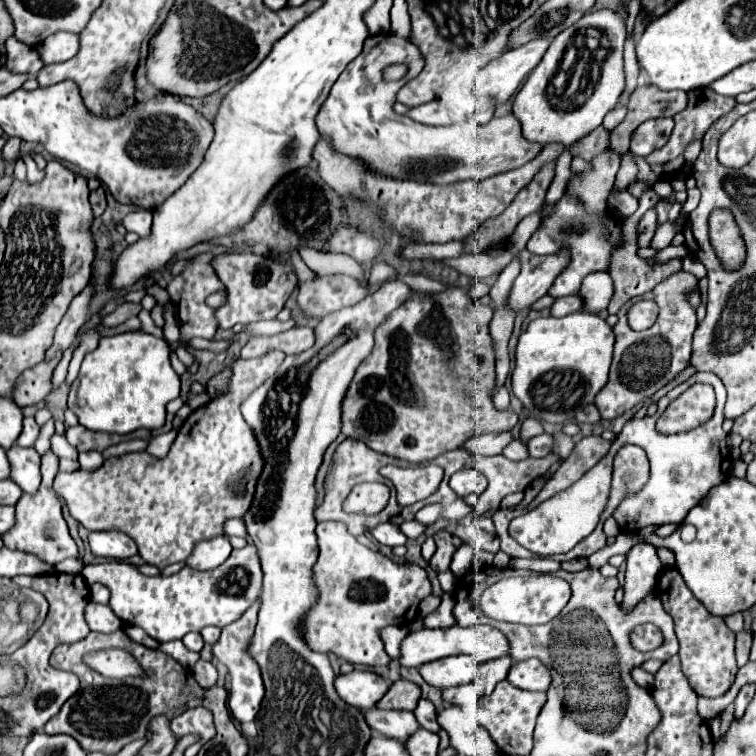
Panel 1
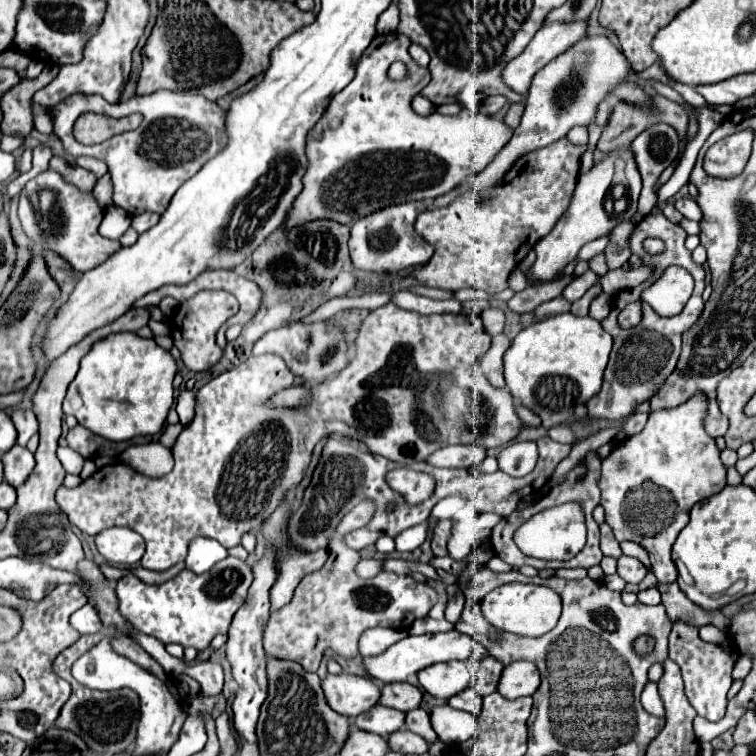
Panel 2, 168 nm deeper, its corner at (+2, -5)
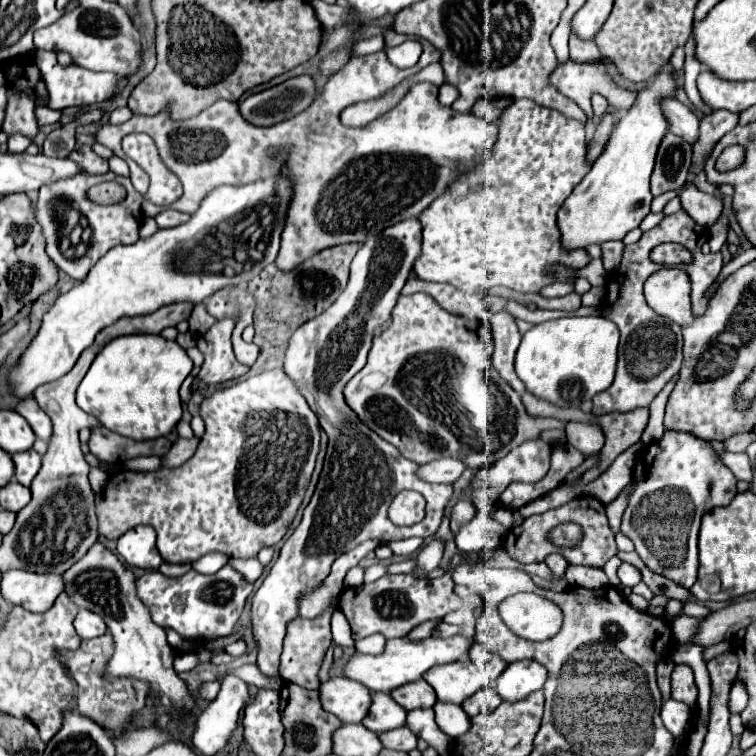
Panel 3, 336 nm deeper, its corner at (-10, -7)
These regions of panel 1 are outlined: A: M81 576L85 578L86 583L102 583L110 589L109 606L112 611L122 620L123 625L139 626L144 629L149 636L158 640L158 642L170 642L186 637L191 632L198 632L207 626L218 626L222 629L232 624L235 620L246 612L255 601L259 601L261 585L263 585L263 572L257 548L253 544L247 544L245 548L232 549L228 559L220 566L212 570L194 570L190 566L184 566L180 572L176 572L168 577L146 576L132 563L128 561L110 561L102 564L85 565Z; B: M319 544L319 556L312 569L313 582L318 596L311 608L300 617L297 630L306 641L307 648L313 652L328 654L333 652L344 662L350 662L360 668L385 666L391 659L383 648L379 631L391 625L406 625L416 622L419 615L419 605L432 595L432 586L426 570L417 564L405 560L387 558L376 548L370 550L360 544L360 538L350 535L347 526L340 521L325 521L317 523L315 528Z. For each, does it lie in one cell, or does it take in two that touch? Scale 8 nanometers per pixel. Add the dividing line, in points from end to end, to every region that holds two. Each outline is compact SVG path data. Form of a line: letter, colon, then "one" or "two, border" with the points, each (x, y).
A: one
B: one

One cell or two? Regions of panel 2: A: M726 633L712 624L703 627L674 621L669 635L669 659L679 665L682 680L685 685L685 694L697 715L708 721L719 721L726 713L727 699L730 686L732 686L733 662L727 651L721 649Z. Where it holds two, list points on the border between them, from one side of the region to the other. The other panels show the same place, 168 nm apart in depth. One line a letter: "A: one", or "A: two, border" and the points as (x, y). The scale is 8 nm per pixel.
A: two, border (699, 627), (698, 633), (704, 640), (720, 645)

